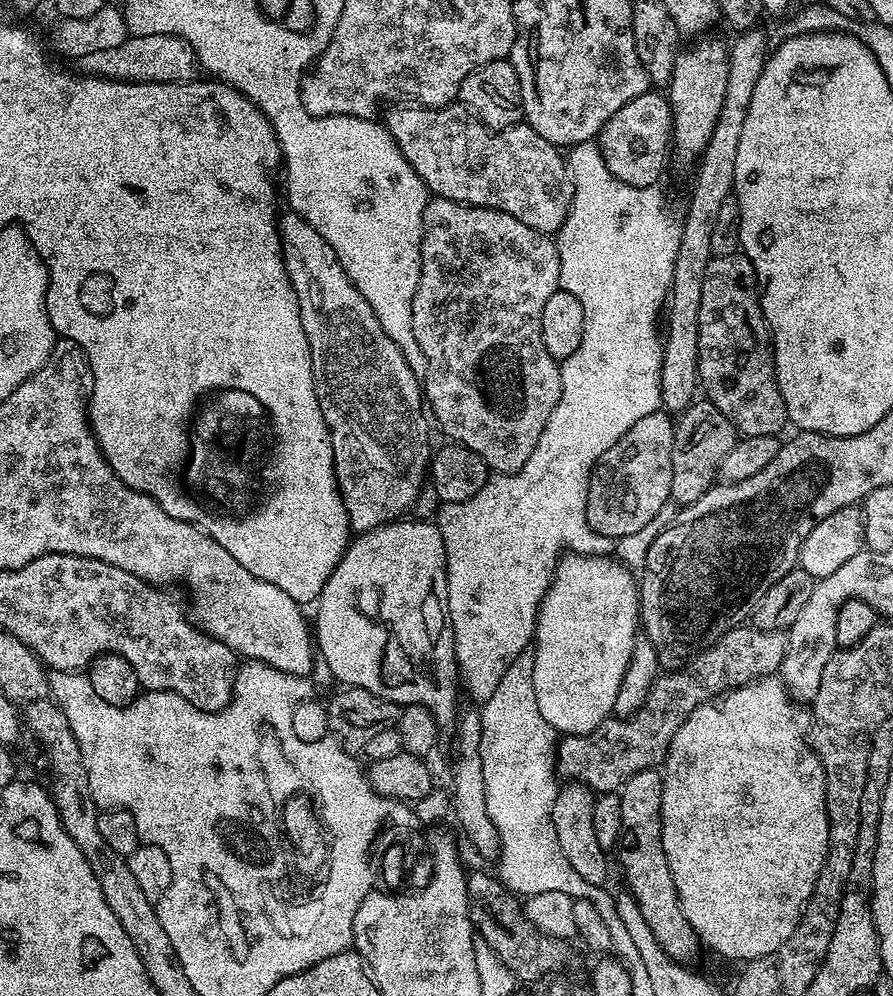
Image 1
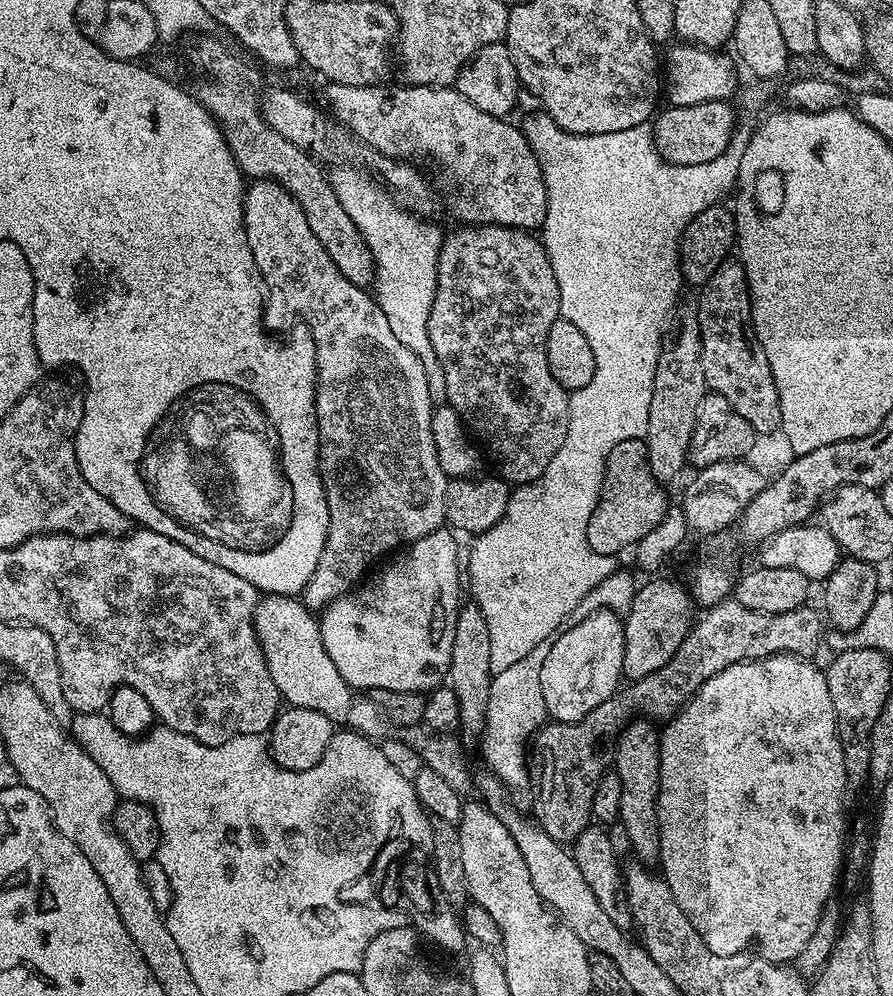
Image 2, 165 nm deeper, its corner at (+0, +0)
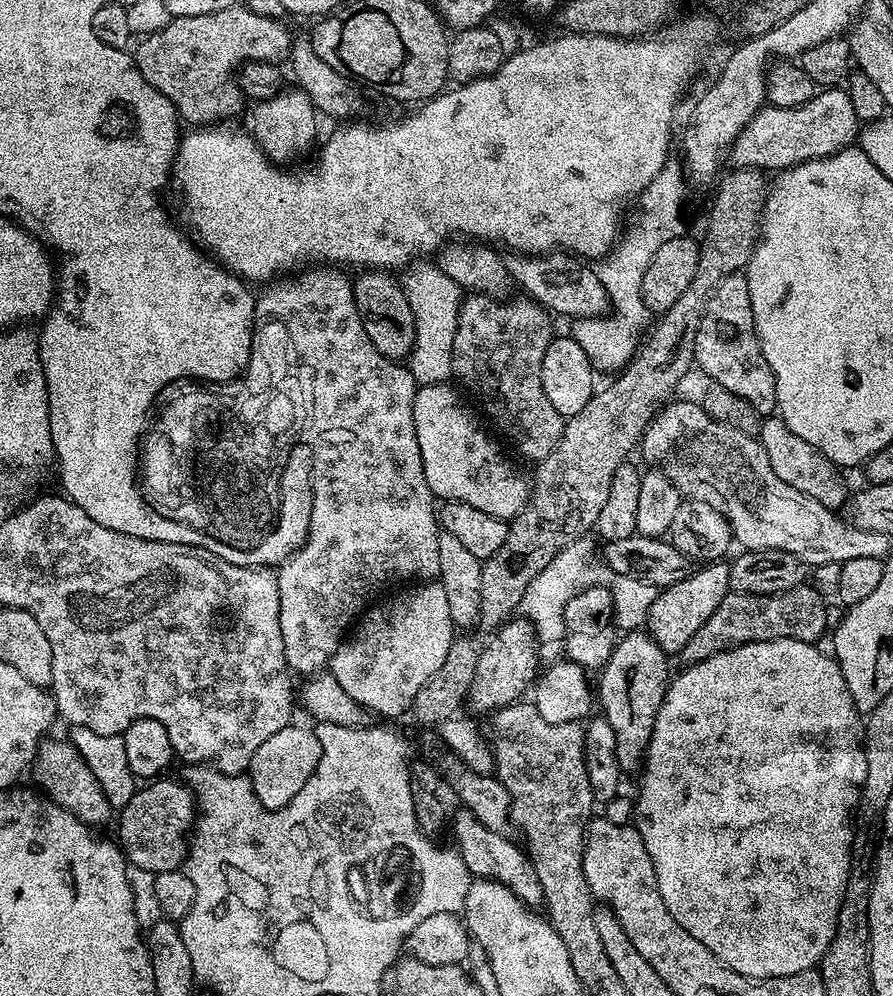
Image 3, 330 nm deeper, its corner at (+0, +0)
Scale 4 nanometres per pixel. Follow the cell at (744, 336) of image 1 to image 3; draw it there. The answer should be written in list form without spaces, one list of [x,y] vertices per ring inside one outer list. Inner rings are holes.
[[[735,272],[722,278],[714,294],[710,294],[698,326],[694,364],[709,376],[711,383],[726,386],[738,398],[746,398],[761,418],[776,412],[774,370],[770,370],[758,342],[747,275]]]

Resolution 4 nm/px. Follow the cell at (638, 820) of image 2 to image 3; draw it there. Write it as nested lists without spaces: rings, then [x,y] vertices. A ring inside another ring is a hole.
[[[637,630],[617,639],[616,649],[599,673],[598,704],[604,707],[603,719],[608,720],[614,729],[621,773],[641,771],[644,756],[648,753],[650,734],[654,730],[654,718],[658,718],[662,698],[670,683],[668,660],[669,653],[662,651],[647,631]]]

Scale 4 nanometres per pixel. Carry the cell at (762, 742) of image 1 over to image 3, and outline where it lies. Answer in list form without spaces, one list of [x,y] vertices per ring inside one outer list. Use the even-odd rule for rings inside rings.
[[[778,638],[766,642],[743,644],[737,648],[726,650],[722,654],[714,654],[697,664],[687,665],[683,670],[671,677],[666,694],[662,698],[662,706],[658,710],[658,718],[654,718],[654,730],[650,734],[648,753],[644,756],[642,771],[639,773],[640,793],[634,796],[634,827],[646,846],[646,854],[650,854],[650,862],[654,862],[654,874],[658,878],[658,894],[662,894],[662,902],[666,902],[666,910],[690,934],[690,938],[698,938],[706,950],[710,950],[730,970],[748,977],[750,980],[769,980],[779,976],[789,976],[799,972],[815,969],[826,954],[830,942],[838,926],[838,910],[842,906],[842,898],[846,890],[846,878],[852,869],[852,834],[854,831],[854,813],[856,804],[860,801],[862,782],[866,782],[866,754],[864,753],[864,734],[862,731],[862,716],[854,706],[854,698],[846,686],[846,678],[842,678],[842,670],[836,665],[835,659],[816,644],[798,642],[790,638]]]

